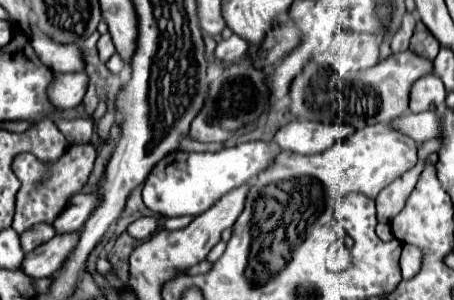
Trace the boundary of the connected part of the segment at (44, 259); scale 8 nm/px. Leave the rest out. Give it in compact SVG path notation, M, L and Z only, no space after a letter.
M80 231L54 235L52 241L40 245L36 251L26 255L22 271L32 279L52 277L54 273L58 273L58 269L62 269L72 249L76 249L76 241L80 241Z

